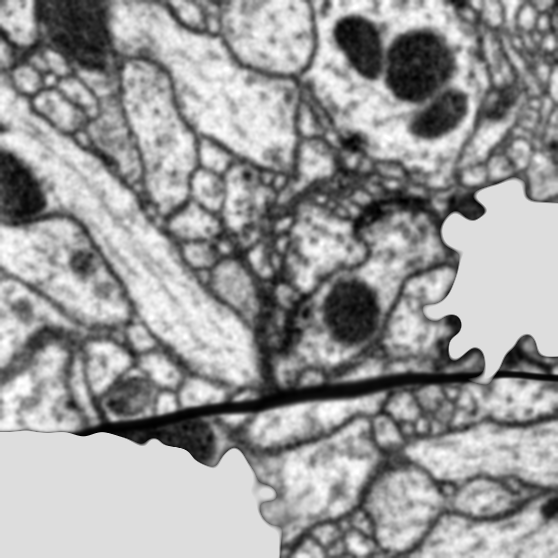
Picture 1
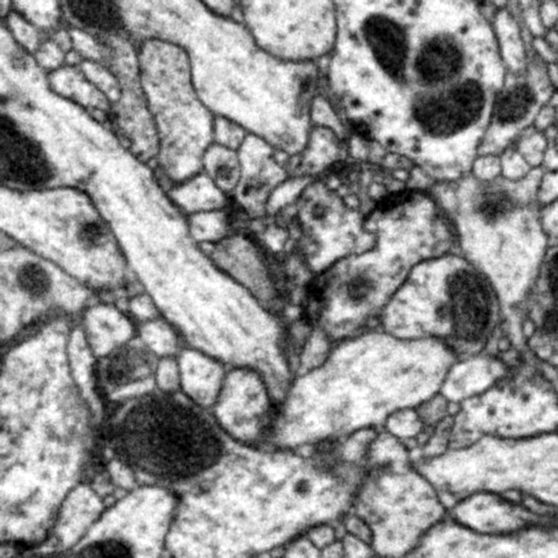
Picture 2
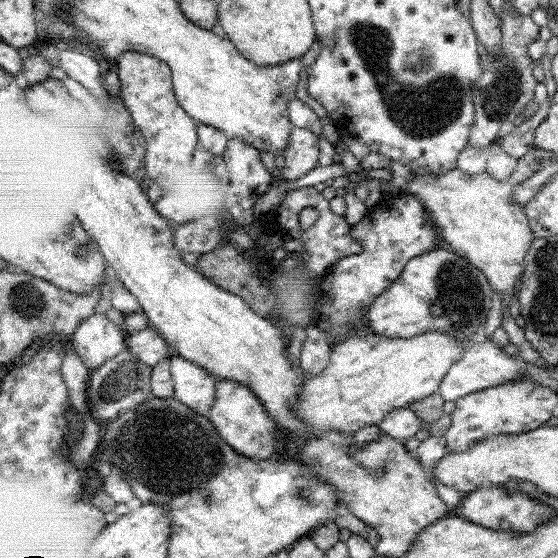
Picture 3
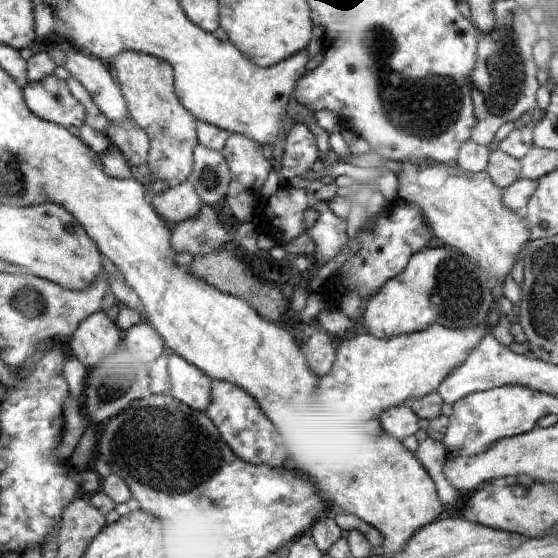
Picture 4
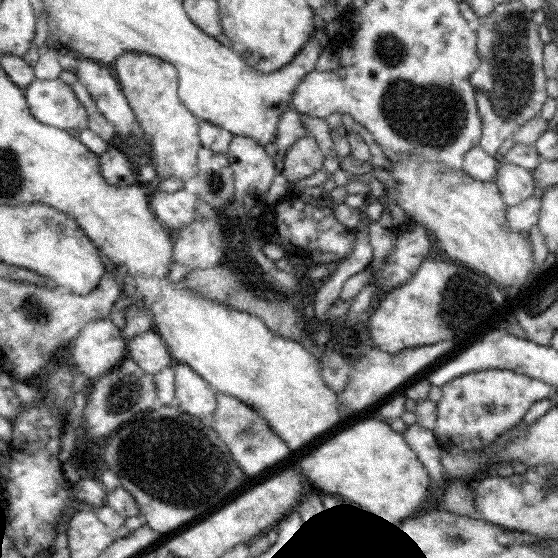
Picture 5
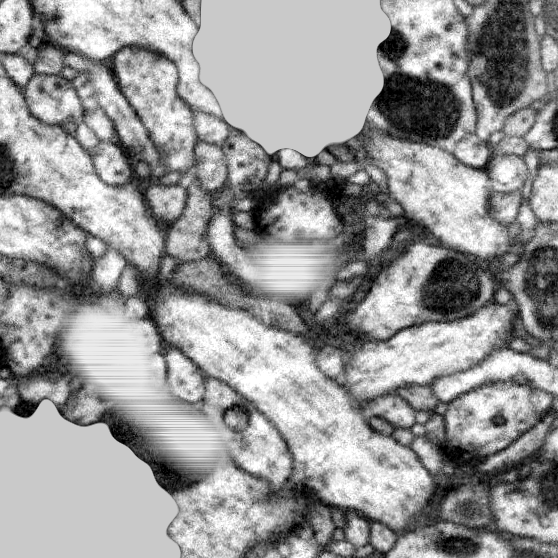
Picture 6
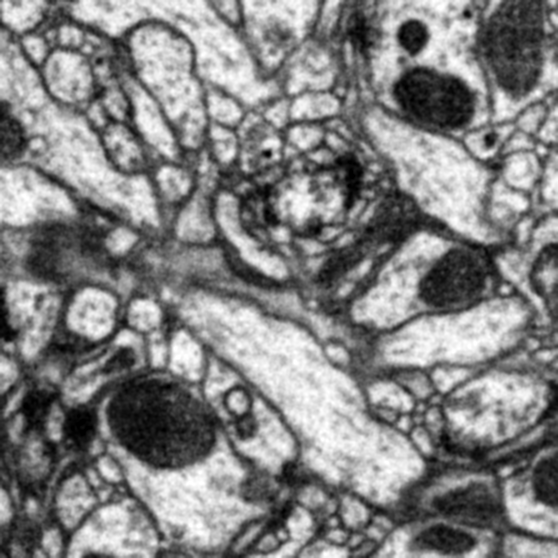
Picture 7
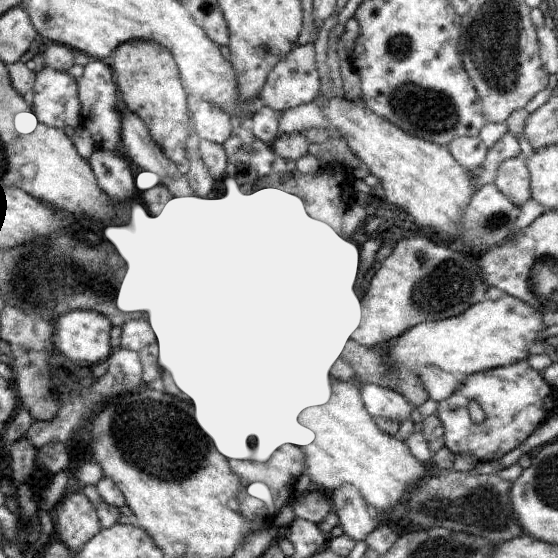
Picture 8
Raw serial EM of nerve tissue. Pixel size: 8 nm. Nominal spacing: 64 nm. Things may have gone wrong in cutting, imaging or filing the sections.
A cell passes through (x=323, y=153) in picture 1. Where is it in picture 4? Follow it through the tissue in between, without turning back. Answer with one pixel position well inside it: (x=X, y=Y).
(x=300, y=151)

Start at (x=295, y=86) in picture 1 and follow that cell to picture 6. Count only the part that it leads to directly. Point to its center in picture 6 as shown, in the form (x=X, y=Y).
(x=92, y=1)

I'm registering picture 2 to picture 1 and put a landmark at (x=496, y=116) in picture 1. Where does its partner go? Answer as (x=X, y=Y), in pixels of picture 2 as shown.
(x=512, y=113)

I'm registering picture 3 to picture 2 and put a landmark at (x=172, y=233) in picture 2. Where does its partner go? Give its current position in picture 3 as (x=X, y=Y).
(x=161, y=246)

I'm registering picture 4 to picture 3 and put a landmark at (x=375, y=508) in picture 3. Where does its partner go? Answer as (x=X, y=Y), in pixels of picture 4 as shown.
(x=375, y=508)

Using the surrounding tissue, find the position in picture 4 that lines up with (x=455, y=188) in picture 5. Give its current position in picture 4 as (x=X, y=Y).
(x=447, y=177)

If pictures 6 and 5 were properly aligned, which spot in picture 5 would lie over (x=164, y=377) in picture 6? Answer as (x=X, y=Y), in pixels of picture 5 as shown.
(x=173, y=390)

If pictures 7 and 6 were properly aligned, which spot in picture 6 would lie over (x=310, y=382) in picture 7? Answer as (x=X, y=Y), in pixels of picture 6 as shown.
(x=308, y=395)

